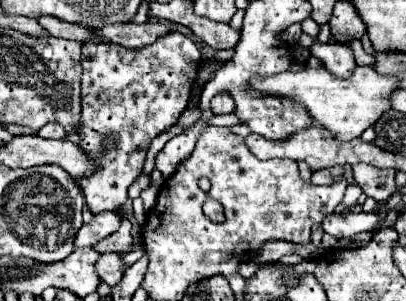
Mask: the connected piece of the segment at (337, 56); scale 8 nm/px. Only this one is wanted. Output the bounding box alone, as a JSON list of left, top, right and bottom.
[310,42,356,78]

